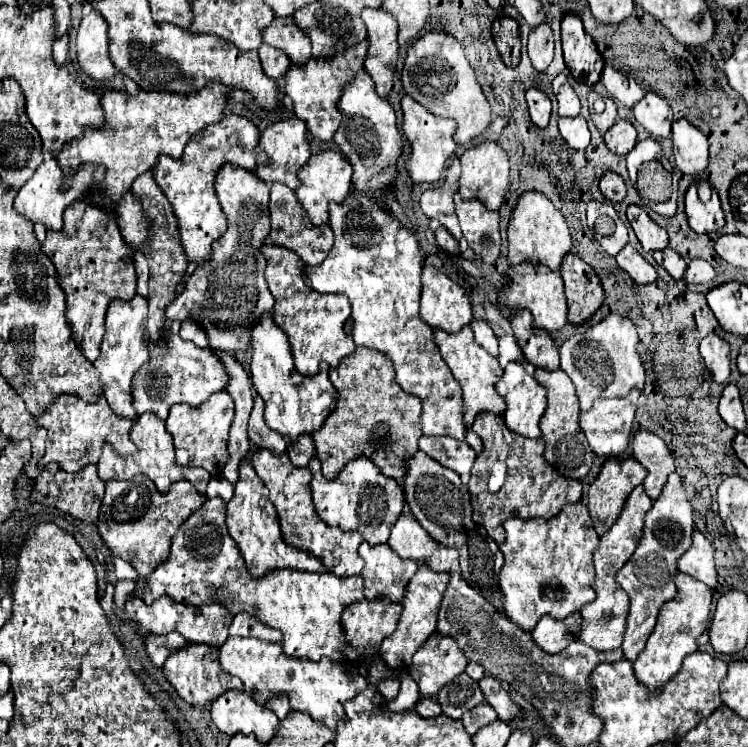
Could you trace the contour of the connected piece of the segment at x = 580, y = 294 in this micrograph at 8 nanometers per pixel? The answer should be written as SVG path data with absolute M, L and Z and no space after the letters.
M568 253L560 265L560 275L564 279L564 291L568 299L568 321L586 321L604 301L604 291L600 279L588 263L578 255Z

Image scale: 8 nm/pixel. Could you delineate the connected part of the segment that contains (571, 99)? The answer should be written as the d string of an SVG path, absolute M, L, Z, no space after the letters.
M558 75L552 81L552 89L554 89L554 95L558 99L560 117L578 117L580 115L580 99L574 93L572 85L568 83L566 75Z

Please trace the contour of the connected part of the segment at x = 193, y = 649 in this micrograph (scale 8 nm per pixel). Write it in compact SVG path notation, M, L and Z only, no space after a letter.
M188 643L182 649L172 651L172 655L164 663L164 675L170 681L170 685L178 691L178 695L196 707L212 703L218 695L222 695L228 689L244 689L244 683L240 679L230 677L222 667L220 667L220 653L218 649L212 649L208 645L198 645L198 643Z

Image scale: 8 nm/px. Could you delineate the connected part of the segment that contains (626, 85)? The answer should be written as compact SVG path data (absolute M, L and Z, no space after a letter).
M604 65L604 71L602 71L602 77L600 77L602 85L606 87L608 95L612 99L616 99L618 103L626 105L626 107L634 107L642 97L644 97L644 89L630 77L626 77L624 73L616 71L612 65Z

